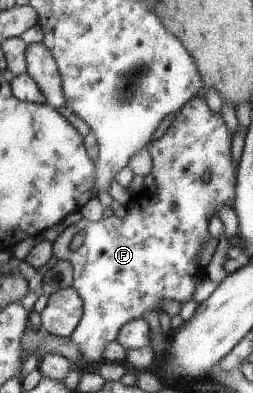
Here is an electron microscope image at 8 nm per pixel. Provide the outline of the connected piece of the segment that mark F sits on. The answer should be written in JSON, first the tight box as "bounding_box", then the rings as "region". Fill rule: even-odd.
{"bounding_box":[52,96,237,369],"region":[[[204,96],[191,97],[183,106],[175,111],[174,117],[172,118],[165,133],[160,138],[147,145],[147,152],[149,152],[151,162],[153,163],[151,170],[155,179],[155,192],[147,192],[144,188],[141,192],[134,196],[125,206],[126,212],[123,218],[118,219],[116,216],[111,215],[109,217],[101,217],[100,220],[91,222],[81,217],[80,220],[74,224],[65,227],[63,232],[61,232],[52,241],[52,257],[70,262],[70,265],[72,266],[72,287],[75,289],[75,292],[77,292],[82,302],[83,314],[81,315],[77,326],[75,326],[73,332],[69,336],[71,338],[71,342],[77,346],[81,360],[85,362],[85,365],[83,365],[81,369],[94,369],[102,360],[104,360],[103,354],[105,346],[107,346],[107,344],[116,337],[117,331],[121,328],[121,326],[123,326],[123,324],[125,324],[125,322],[129,322],[129,320],[133,320],[134,318],[143,318],[143,312],[158,312],[158,314],[161,314],[162,310],[160,308],[160,304],[163,300],[170,300],[179,303],[191,300],[195,286],[197,286],[197,284],[201,282],[201,279],[204,278],[203,272],[205,266],[201,268],[201,266],[197,264],[197,254],[199,254],[199,250],[201,250],[201,244],[210,237],[207,232],[208,220],[215,214],[215,208],[217,208],[217,206],[233,208],[233,198],[235,198],[235,177],[237,176],[237,170],[232,158],[230,157],[229,146],[231,146],[231,137],[231,130],[227,128],[227,124],[225,124],[225,120],[223,120],[223,116],[221,116],[219,112],[214,114],[209,110],[209,108],[207,108]],[[204,172],[209,172],[209,174],[211,174],[207,183],[201,180],[201,175]],[[77,232],[81,232],[81,236],[83,236],[83,238],[81,238],[81,244],[79,244],[75,250],[71,250],[71,248],[69,248],[69,242],[71,242],[71,238],[73,238]]]}

